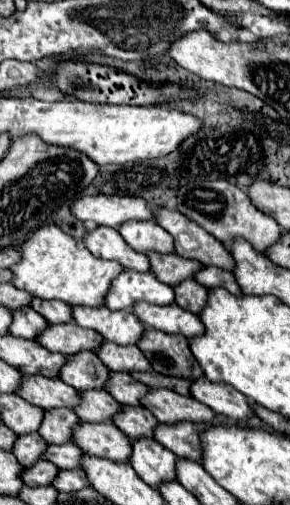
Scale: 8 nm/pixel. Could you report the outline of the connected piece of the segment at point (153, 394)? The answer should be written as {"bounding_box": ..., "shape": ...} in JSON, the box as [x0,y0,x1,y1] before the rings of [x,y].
{"bounding_box":[141,389,213,423],"shape":[[[149,389],[147,395],[141,399],[141,405],[149,409],[161,423],[173,421],[209,423],[213,419],[213,411],[207,405],[169,389]]]}

